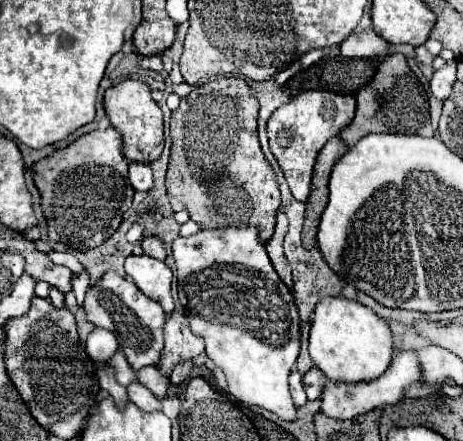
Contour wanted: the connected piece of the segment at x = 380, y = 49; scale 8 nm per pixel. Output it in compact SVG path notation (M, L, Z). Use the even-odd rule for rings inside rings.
M372 28L350 34L340 44L344 58L372 58L372 56L388 56L390 44L384 42Z

